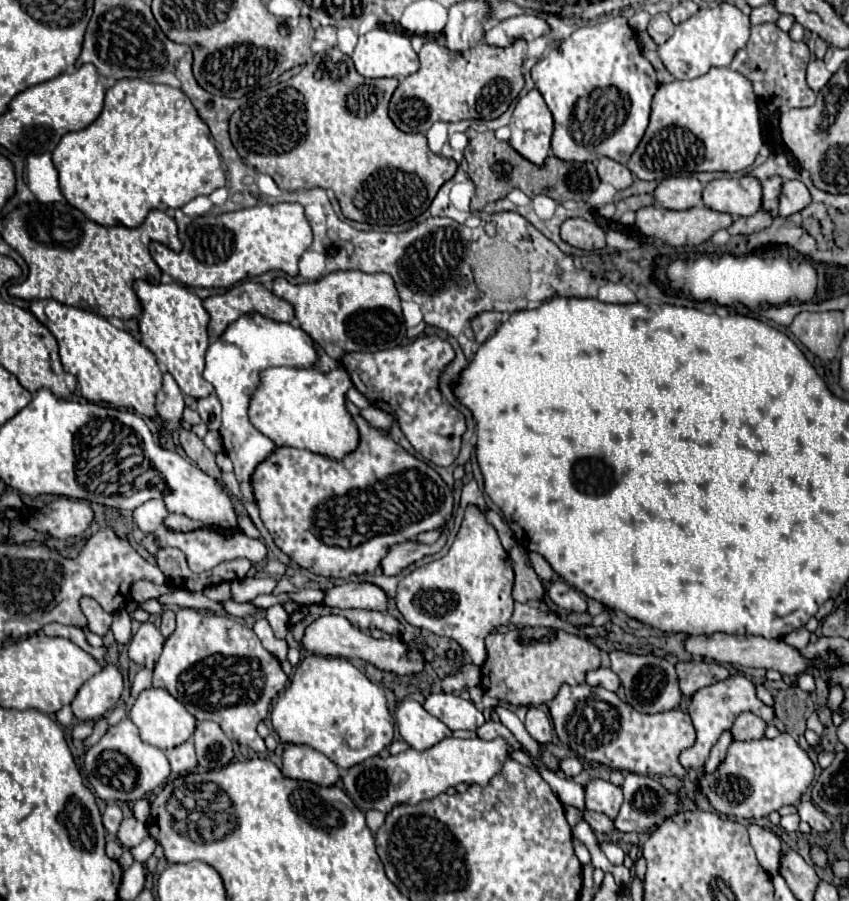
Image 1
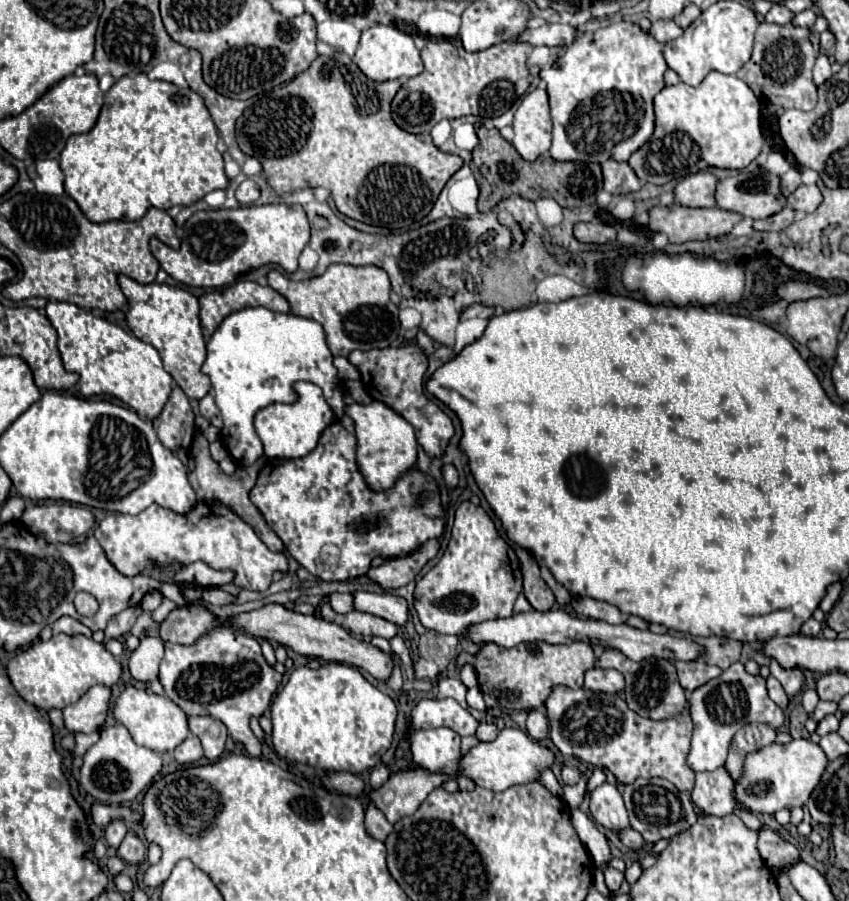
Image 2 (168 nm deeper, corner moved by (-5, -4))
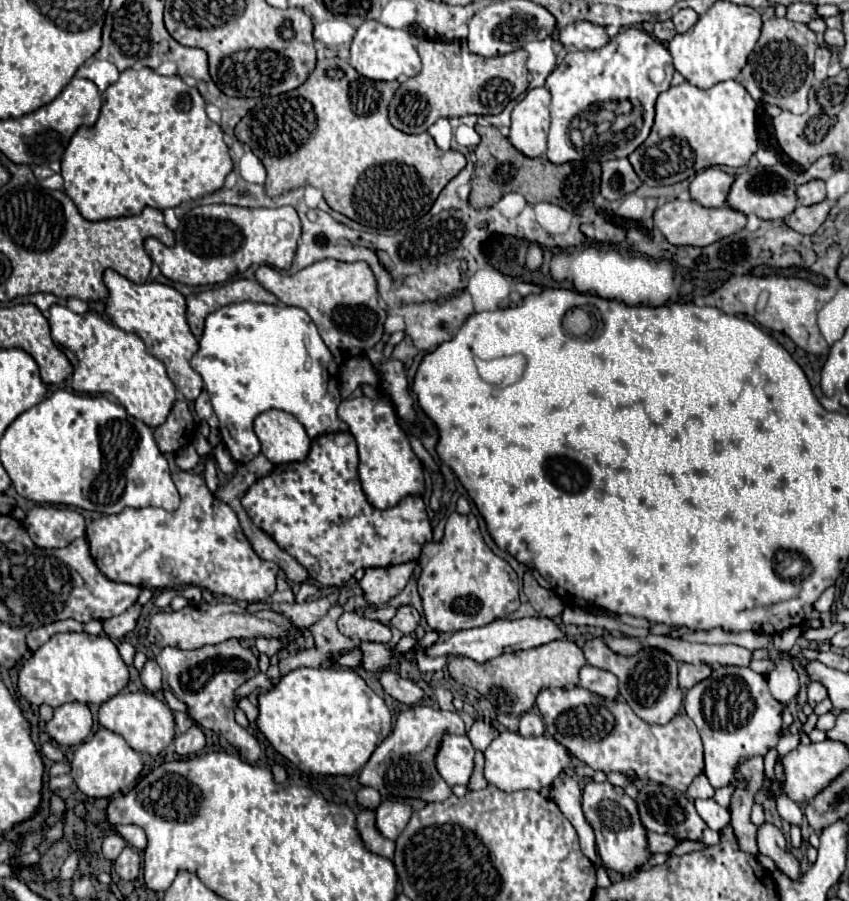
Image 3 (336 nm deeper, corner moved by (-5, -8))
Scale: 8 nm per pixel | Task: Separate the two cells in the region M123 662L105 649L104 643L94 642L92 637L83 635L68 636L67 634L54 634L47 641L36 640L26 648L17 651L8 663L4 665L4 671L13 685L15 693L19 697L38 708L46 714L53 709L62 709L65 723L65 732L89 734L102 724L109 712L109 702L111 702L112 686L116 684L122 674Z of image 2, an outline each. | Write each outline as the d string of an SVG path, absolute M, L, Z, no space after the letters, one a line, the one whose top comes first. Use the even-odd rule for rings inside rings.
M59 633L47 641L38 639L17 651L16 656L4 665L4 671L15 693L24 702L47 714L53 709L76 704L92 686L114 686L121 678L122 665L122 660L113 657L105 649L104 643L94 642L91 636L87 638Z
M101 684L92 686L76 704L65 706L65 732L89 734L102 727L109 712L111 689Z

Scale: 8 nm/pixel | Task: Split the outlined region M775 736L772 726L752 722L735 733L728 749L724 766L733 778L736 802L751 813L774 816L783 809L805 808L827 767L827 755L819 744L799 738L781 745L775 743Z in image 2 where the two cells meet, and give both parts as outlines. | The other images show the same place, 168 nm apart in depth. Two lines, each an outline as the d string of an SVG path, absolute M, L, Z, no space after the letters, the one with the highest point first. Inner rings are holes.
M757 722L747 724L735 733L724 764L729 774L731 774L733 781L739 778L747 754L753 750L768 746L769 744L774 744L775 736L775 728L768 724Z
M792 739L788 744L769 744L753 750L744 759L739 778L734 781L733 793L740 808L761 815L774 814L783 809L803 807L819 784L827 767L827 755L819 744L810 739Z

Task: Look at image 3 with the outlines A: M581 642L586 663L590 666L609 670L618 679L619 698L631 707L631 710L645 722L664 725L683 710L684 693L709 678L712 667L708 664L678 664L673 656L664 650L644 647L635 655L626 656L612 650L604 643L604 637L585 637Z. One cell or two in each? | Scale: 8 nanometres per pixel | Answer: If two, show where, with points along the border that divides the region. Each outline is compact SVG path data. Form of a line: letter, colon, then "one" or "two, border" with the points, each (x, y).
A: two, border (679, 664), (677, 666), (677, 683), (684, 692)

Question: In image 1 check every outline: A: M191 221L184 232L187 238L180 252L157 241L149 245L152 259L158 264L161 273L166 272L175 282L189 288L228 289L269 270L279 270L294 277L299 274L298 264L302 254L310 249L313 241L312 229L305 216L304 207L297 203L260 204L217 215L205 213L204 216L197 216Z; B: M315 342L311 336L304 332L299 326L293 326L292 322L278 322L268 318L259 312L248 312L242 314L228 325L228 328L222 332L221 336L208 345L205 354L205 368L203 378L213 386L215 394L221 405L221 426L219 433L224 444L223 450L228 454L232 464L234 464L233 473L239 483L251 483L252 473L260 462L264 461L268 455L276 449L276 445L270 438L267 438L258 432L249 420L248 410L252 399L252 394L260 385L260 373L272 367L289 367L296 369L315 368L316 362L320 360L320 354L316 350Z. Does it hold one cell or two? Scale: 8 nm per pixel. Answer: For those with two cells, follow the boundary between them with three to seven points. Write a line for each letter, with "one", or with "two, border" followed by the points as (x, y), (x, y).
A: one
B: one

